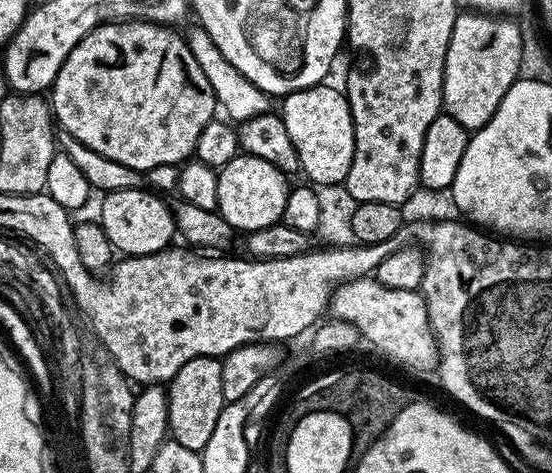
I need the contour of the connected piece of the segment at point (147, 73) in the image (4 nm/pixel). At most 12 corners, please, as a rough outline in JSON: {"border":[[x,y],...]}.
{"border":[[151,21],[82,37],[58,128],[130,169],[179,165],[216,116],[184,40]]}

